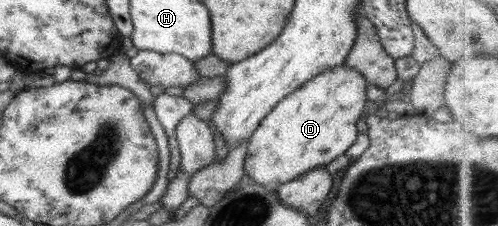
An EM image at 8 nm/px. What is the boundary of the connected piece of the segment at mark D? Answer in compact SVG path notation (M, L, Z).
M345 64L329 68L315 76L312 80L302 84L298 90L291 92L278 102L260 122L258 128L249 138L247 156L244 163L245 174L256 184L277 188L281 184L290 182L309 170L328 165L334 159L344 155L358 138L356 122L365 116L367 86L369 82L353 68Z

